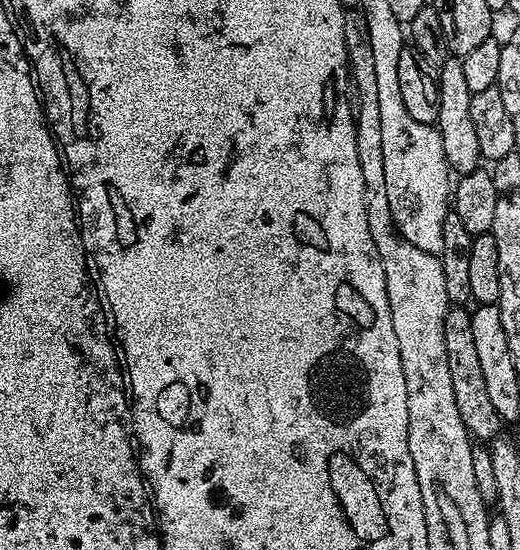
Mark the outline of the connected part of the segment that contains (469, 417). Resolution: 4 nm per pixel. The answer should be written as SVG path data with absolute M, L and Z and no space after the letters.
M454 306L444 318L444 346L448 350L448 370L452 374L452 395L456 397L456 410L460 410L460 422L464 422L471 437L490 442L504 428L504 422L492 410L484 373L480 370L480 358L476 354L476 338L472 338L472 318L465 307Z

